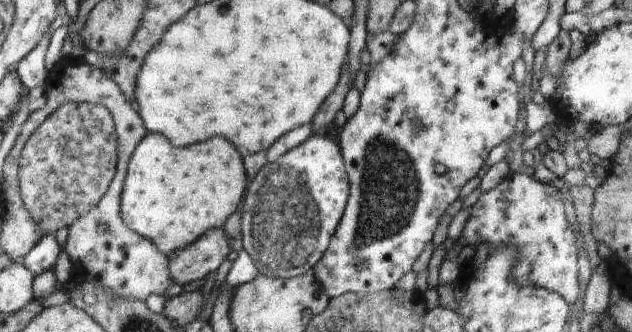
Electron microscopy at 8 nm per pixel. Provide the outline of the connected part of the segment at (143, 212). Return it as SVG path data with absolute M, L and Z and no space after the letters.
M148 132L127 165L121 218L168 257L193 245L209 230L222 228L240 206L248 178L238 150L224 138L176 147L160 132Z

